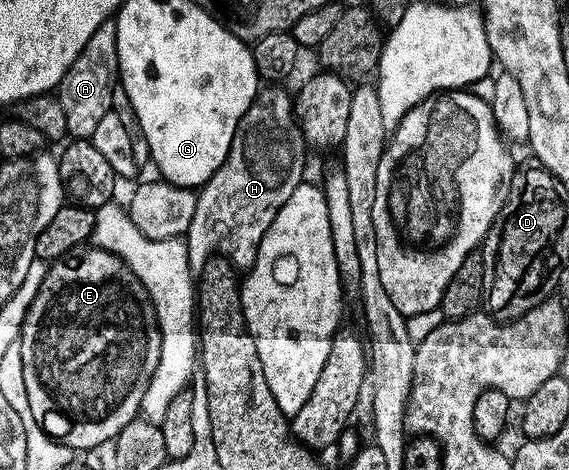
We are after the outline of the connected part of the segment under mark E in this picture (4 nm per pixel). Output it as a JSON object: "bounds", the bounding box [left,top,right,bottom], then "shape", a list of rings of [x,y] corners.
{"bounds":[21,246,161,448],"shape":[[[96,246],[74,248],[48,265],[21,324],[23,382],[40,428],[68,448],[97,448],[116,441],[127,422],[138,419],[149,380],[159,366],[161,331],[149,291],[115,254]]]}

